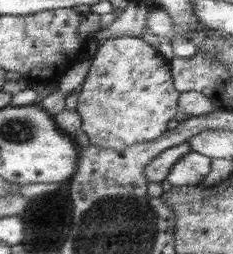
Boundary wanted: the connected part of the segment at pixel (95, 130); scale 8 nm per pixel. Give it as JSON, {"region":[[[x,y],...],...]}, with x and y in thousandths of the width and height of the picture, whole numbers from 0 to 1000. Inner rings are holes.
{"region":[[[524,138],[433,169],[326,421],[395,571],[519,598],[575,567],[682,547],[773,433],[781,366],[747,346],[730,268],[730,240],[609,146]]]}

